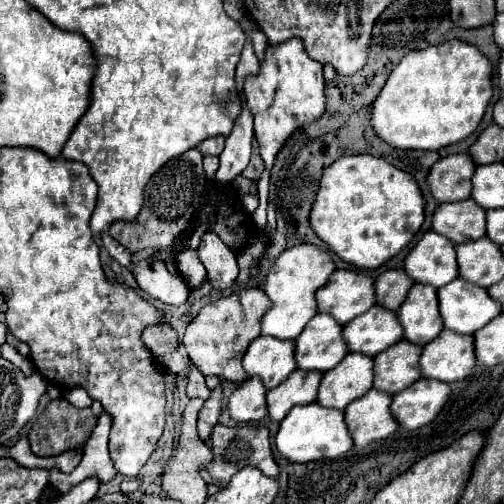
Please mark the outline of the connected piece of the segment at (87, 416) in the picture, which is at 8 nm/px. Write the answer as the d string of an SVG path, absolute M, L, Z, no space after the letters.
M64 398L52 400L44 408L44 412L38 416L38 420L34 422L34 426L32 426L30 434L28 434L30 448L32 448L32 452L36 456L58 456L58 454L62 454L66 450L76 448L78 444L84 444L90 438L94 426L96 426L96 418L94 418L90 408L76 408Z

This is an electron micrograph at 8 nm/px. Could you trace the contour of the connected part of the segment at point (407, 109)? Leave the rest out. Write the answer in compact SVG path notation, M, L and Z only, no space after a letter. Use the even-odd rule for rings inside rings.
M448 40L408 52L392 70L372 106L376 134L394 148L438 150L468 138L492 100L492 64L476 46Z

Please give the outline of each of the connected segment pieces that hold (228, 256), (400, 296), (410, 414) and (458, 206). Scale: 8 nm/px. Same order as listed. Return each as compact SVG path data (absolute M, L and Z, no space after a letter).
M207 231L202 236L198 255L214 290L226 290L234 284L238 276L236 254L224 242L220 242L220 238L212 234L212 231Z
M388 270L388 272L380 274L376 278L378 304L396 312L400 308L400 304L406 300L412 284L414 284L414 280L404 270Z
M420 378L410 388L394 394L392 414L396 416L400 428L416 430L436 418L450 398L450 386L446 382L436 382Z
M472 198L440 204L432 218L432 230L450 238L454 244L478 240L486 234L486 212Z

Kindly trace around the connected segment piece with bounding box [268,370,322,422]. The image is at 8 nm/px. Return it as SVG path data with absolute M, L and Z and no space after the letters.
M294 370L290 378L284 380L284 384L268 390L268 414L272 420L282 420L288 416L290 408L296 404L310 404L318 396L322 374L306 372L306 370Z

